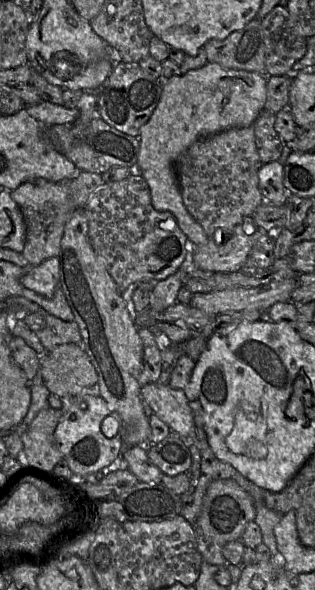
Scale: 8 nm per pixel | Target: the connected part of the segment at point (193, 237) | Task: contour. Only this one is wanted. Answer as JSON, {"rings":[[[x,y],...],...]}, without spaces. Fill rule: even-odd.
{"rings":[[[208,62],[199,69],[165,79],[160,101],[149,120],[140,129],[140,149],[135,171],[139,172],[149,185],[152,205],[158,211],[170,212],[187,239],[196,246],[205,245],[210,238],[184,205],[174,172],[174,163],[193,143],[203,137],[230,128],[253,125],[264,110],[267,81],[268,76],[263,73],[225,68],[218,63]]]}

